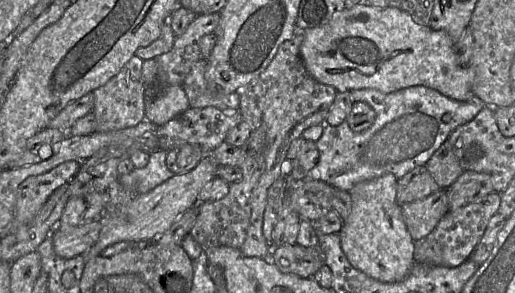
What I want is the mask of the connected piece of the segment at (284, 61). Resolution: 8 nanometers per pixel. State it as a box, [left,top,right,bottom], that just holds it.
[239,32,337,258]

